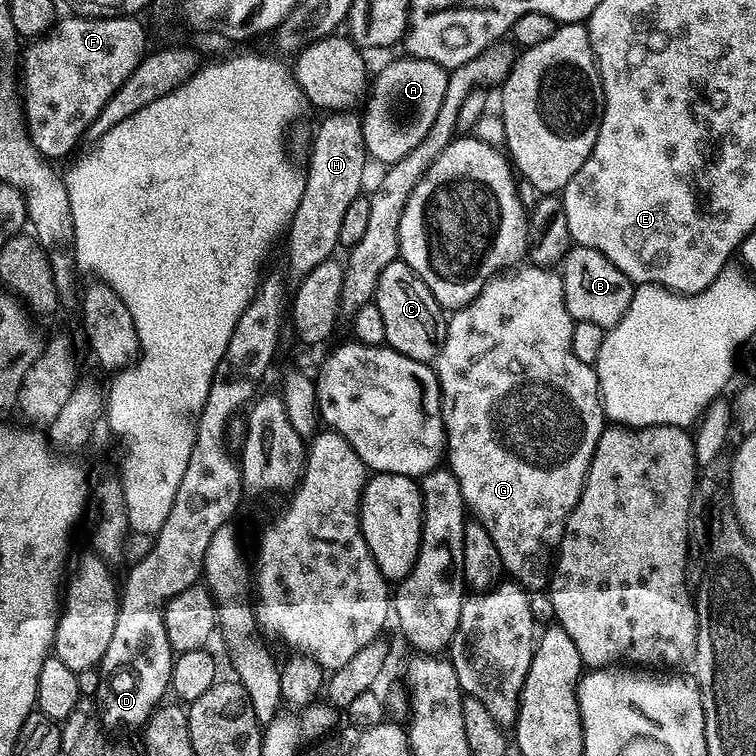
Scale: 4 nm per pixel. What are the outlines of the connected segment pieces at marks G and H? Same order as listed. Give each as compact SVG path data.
M516 266L505 270L485 282L482 290L463 308L455 309L447 317L448 329L446 338L440 347L440 353L434 361L434 371L440 383L440 409L444 419L444 438L446 441L446 464L452 469L454 478L458 478L458 486L462 490L467 511L486 526L494 546L498 546L498 554L502 554L505 573L521 588L529 593L537 594L549 587L550 580L544 576L544 567L551 565L554 553L559 549L560 539L564 536L564 527L568 516L574 510L578 498L584 489L584 479L588 476L588 467L592 461L594 450L598 446L598 438L604 433L606 417L604 404L600 401L600 383L593 365L581 362L574 355L570 346L572 337L572 315L566 310L566 298L560 272L551 267Z
M332 110L325 116L328 117L317 126L316 137L312 140L312 153L308 156L302 202L296 213L292 215L292 223L286 230L287 236L292 238L292 268L300 278L310 270L314 270L314 266L333 259L335 252L332 251L341 247L342 217L346 215L350 202L361 196L364 167L370 164L368 149L364 147L364 122L361 113L356 110Z

